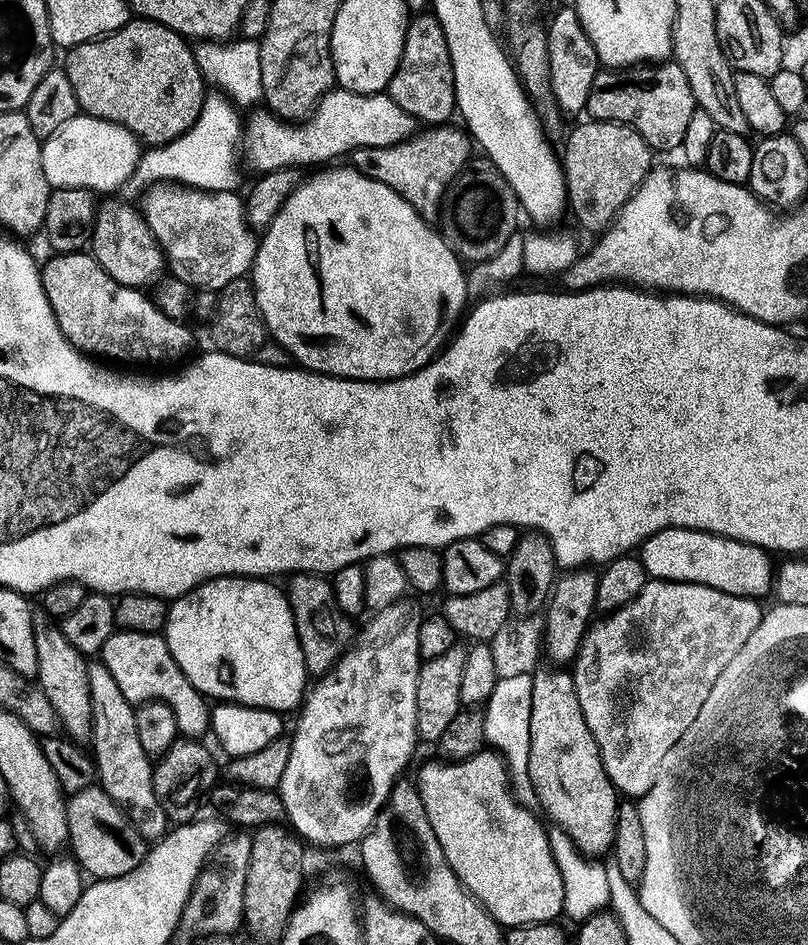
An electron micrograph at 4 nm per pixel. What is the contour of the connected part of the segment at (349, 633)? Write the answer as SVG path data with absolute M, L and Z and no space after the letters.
M298 572L288 582L286 595L294 614L304 664L313 677L319 678L344 655L346 649L351 645L354 639L353 621L337 610L331 579L315 572Z

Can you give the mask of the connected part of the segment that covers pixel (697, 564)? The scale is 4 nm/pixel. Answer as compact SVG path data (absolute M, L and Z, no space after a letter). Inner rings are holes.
M667 528L649 536L638 548L638 559L653 580L673 580L701 584L735 596L761 598L773 591L773 557L765 549L717 536L715 532L697 532L694 528Z

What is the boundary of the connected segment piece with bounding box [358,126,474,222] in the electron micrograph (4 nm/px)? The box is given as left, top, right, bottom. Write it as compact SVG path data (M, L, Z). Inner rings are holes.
M436 126L425 136L417 135L415 138L407 139L403 144L395 144L393 148L377 148L369 151L358 161L359 167L365 176L382 182L406 198L410 206L424 220L432 222L441 215L444 206L444 195L453 180L469 167L468 159L474 152L474 144L467 131L457 126Z

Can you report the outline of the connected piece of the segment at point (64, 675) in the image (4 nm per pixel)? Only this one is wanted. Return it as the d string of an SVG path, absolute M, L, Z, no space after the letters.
M48 614L33 615L34 648L38 650L38 666L35 683L50 698L50 704L60 719L60 728L68 740L80 746L87 745L92 738L92 698L90 696L89 661L66 638L63 627Z

